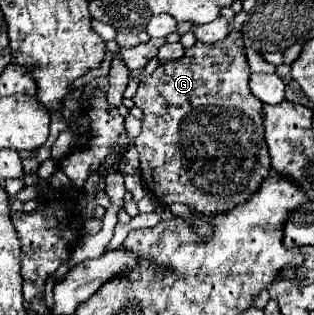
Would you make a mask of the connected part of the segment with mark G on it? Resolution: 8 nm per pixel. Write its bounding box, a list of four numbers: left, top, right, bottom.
[132,31,270,215]

